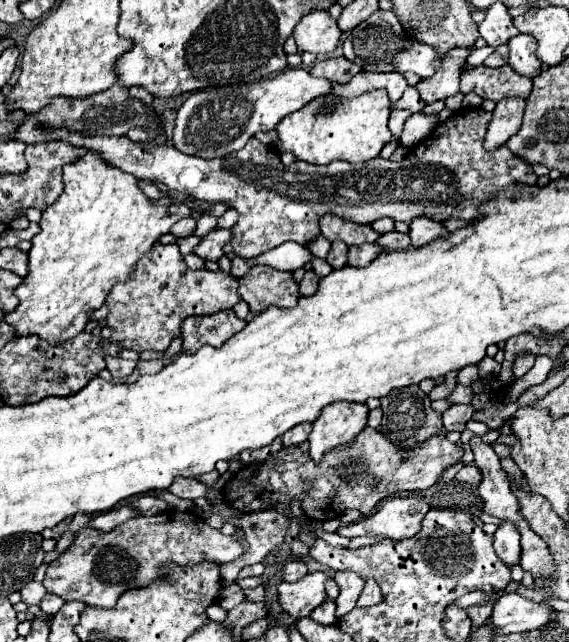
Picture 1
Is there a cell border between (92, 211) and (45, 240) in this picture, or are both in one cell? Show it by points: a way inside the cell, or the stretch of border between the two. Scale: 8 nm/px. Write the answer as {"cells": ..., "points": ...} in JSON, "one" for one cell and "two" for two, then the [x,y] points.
{"cells":"one","points":[[68,230]]}

